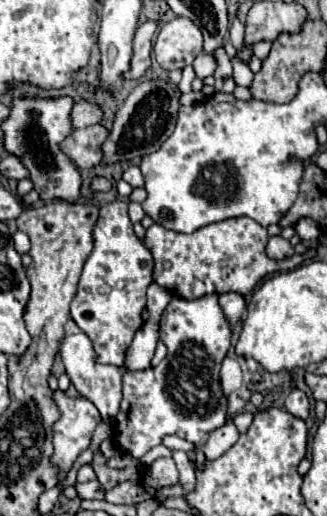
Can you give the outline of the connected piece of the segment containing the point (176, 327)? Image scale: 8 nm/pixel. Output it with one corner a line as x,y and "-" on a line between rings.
205,294
195,300
185,300
173,296
161,318
161,342
167,346
167,356
157,368
147,368
139,372
123,374
123,402
121,412
115,418
117,442
127,454
141,458
149,448
157,446
165,434
175,434
189,442
205,442
207,434
221,424
225,424
225,396
219,388
219,370
221,362
231,346
231,326
219,306
217,294

